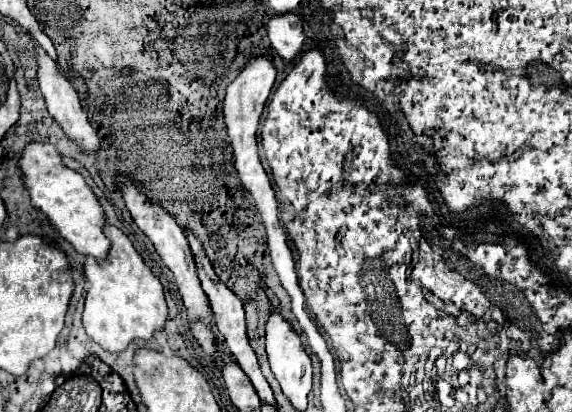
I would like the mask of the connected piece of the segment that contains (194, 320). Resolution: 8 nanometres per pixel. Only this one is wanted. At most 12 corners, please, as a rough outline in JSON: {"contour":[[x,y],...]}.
{"contour":[[119,177],[125,205],[173,271],[203,351],[215,359],[215,319],[185,231]]}

